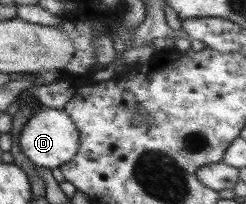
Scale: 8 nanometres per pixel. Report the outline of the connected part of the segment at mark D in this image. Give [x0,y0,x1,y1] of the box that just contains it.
[18,105,80,170]

